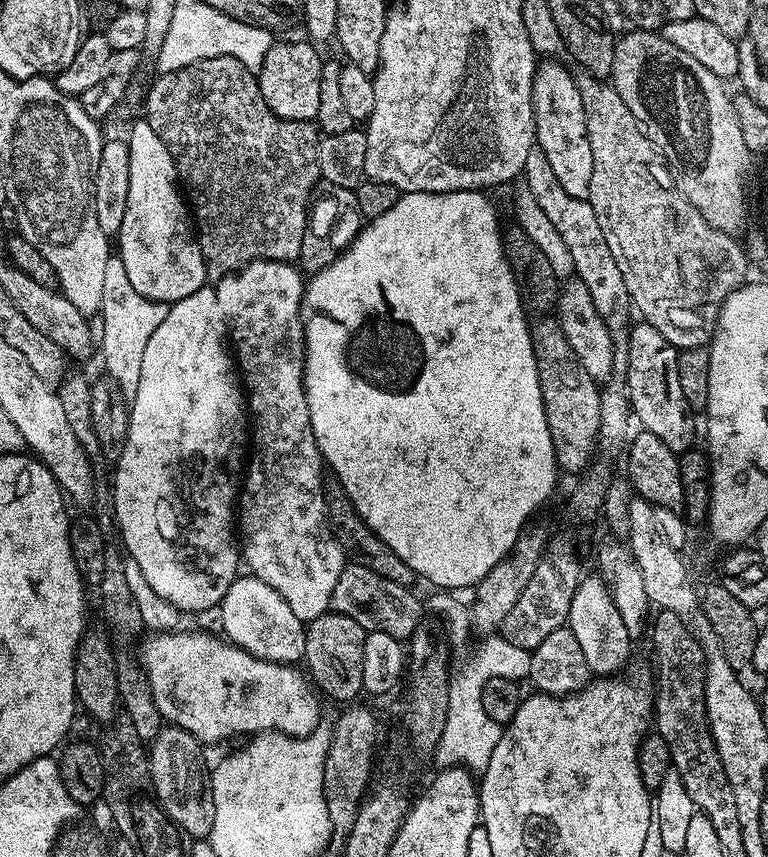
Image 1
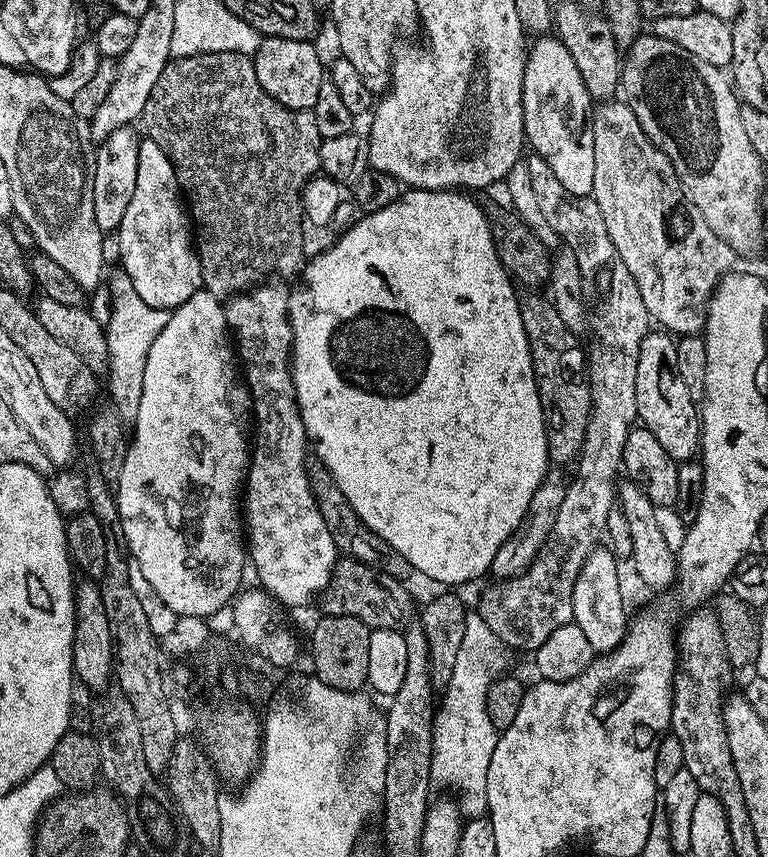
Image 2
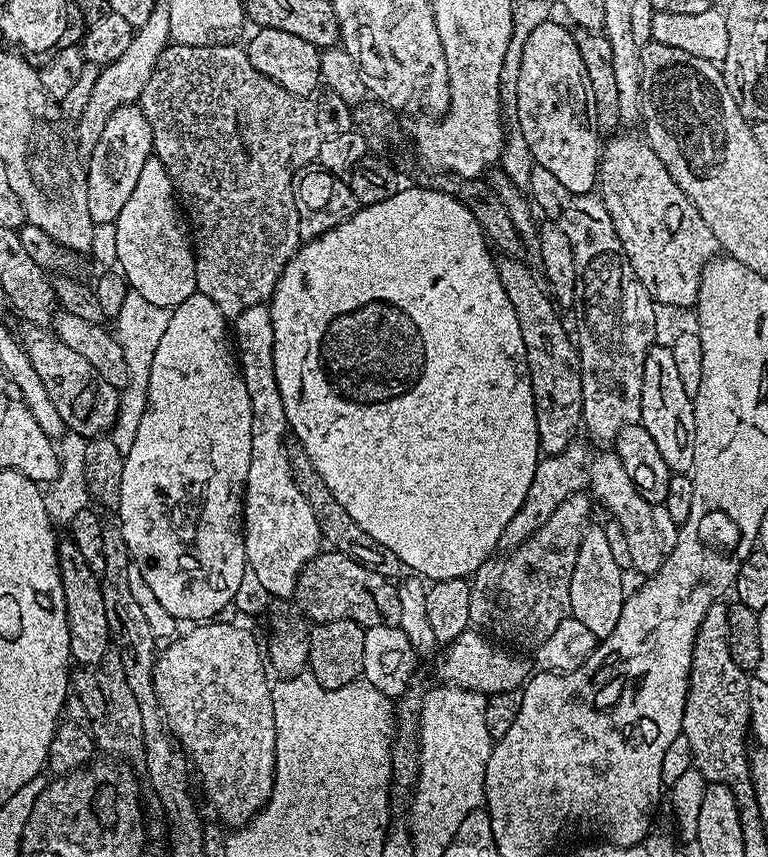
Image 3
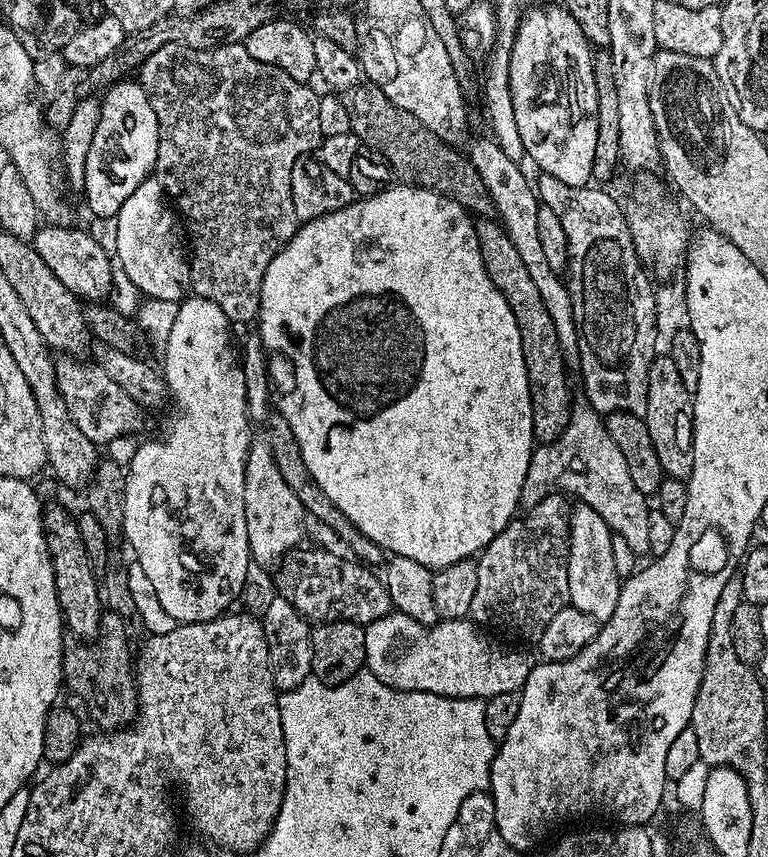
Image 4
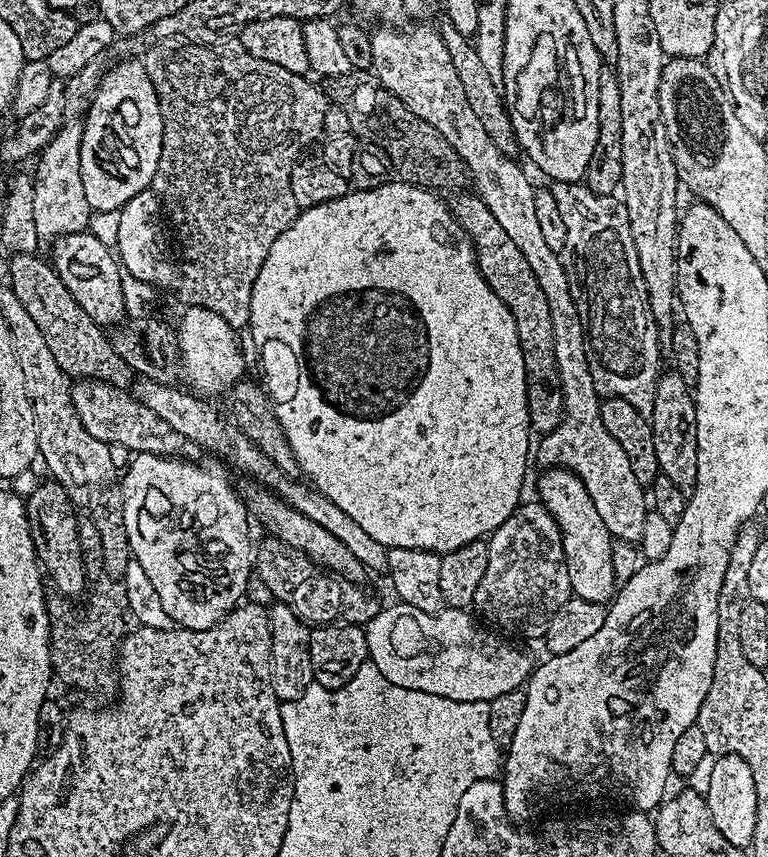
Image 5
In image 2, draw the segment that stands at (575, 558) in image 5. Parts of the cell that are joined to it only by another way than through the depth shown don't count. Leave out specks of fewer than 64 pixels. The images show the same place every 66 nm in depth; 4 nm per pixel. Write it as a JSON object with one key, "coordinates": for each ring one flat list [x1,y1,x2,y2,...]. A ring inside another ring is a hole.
{"coordinates":[[597,546,586,558,586,562,578,574,578,582,574,582,572,619,580,627,582,634,586,634,586,639,590,641,592,651,596,654,612,652,617,648,630,623,630,612,624,609,624,592,620,589,620,572,616,567,618,567,618,562,607,547]]}

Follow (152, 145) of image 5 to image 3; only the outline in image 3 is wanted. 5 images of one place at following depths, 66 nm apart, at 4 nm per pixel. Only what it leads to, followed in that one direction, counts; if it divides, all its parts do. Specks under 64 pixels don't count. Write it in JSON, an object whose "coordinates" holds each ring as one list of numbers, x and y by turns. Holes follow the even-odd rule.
{"coordinates":[[134,103,114,110,106,122,106,130,102,130,102,138,98,138,98,146,94,146,86,160,90,218,93,224,116,223,118,214,122,214,122,206,126,206,130,194,134,194,142,166,146,166,151,155,152,127,144,109,139,103]]}

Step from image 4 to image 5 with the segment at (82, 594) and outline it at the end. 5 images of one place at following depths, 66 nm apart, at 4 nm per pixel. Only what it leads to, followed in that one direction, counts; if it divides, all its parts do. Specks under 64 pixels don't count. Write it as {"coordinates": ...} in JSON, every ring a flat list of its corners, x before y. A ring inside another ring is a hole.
{"coordinates":[[48,478,45,481,45,484,38,485,29,496,26,496,30,534,34,538,36,558,51,587,53,584,56,587,53,589,59,595,77,598,76,596,83,594,84,587,89,587,90,584,86,566,82,566,82,546,78,546,78,508,57,480]]}

